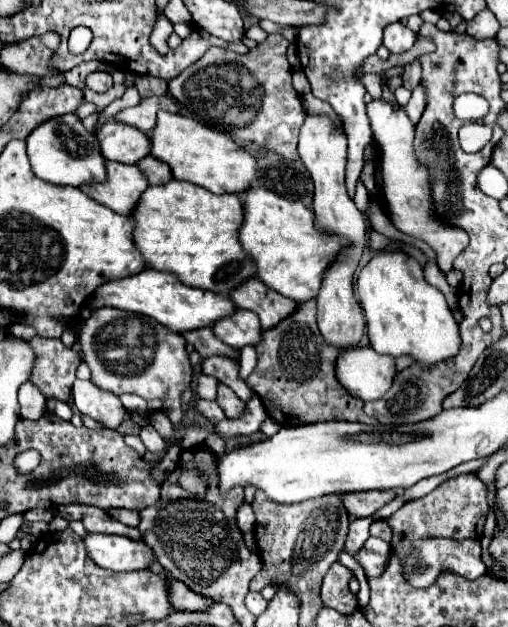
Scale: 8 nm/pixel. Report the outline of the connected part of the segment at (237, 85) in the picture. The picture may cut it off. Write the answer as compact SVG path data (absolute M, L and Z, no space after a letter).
M273 33L245 55L211 47L201 63L191 65L169 81L171 95L187 107L201 123L227 133L239 141L251 141L279 153L285 159L299 159L297 137L305 121L301 97L291 85L291 65L287 63L289 41Z

